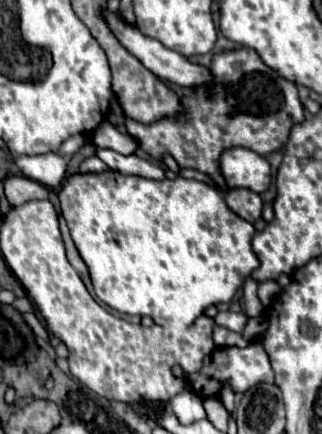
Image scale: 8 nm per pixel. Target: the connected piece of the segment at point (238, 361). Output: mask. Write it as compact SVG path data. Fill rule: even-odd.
M255 341L249 347L245 347L245 349L223 347L219 351L211 353L209 357L205 357L203 369L195 377L191 377L193 389L201 397L213 397L213 395L217 395L223 381L231 381L233 389L239 391L239 393L251 389L251 385L257 385L257 383L273 383L273 369L271 369L271 363L269 363L269 357L267 357L263 345L259 341Z

